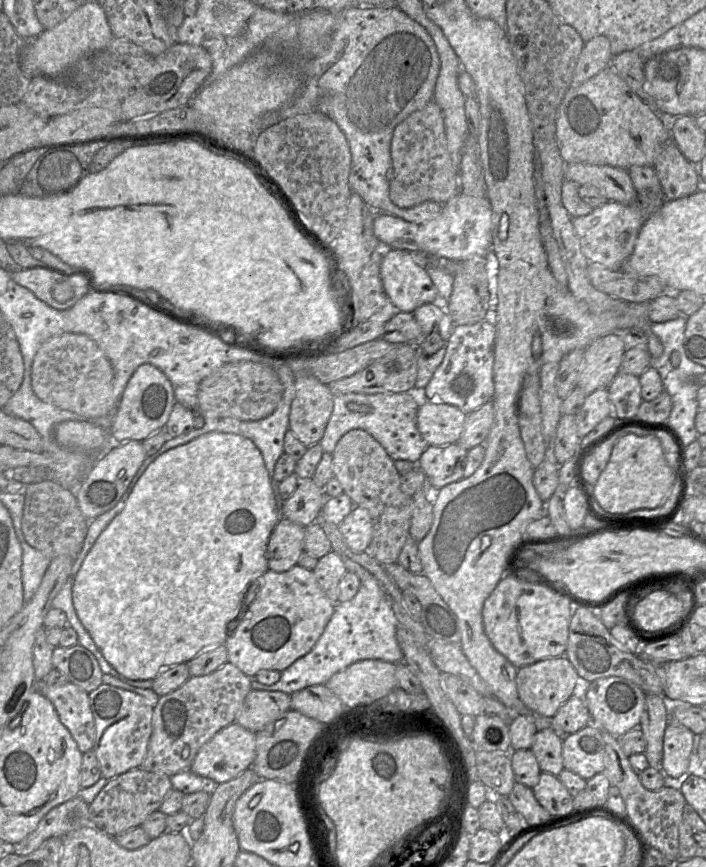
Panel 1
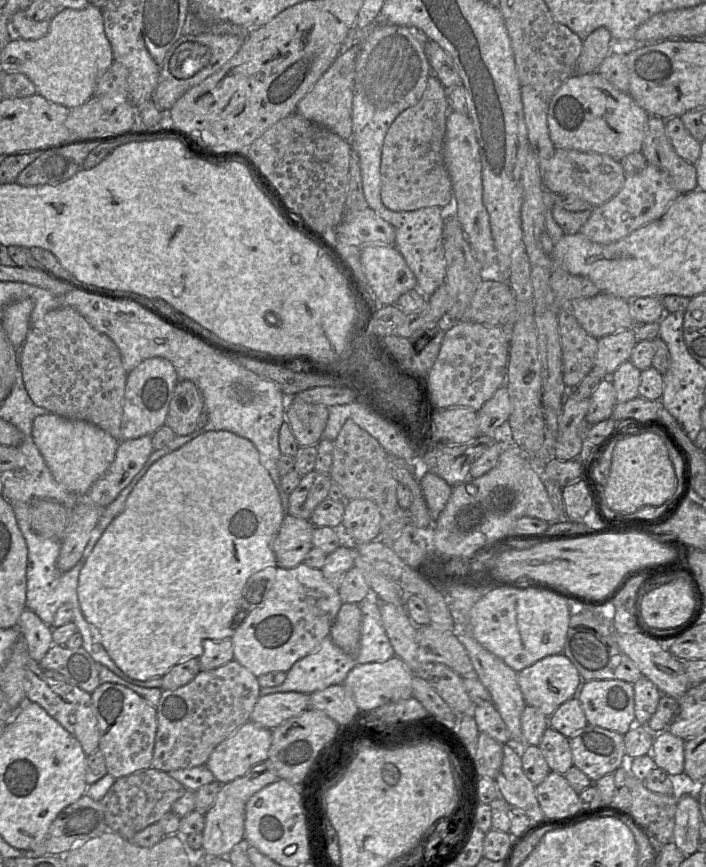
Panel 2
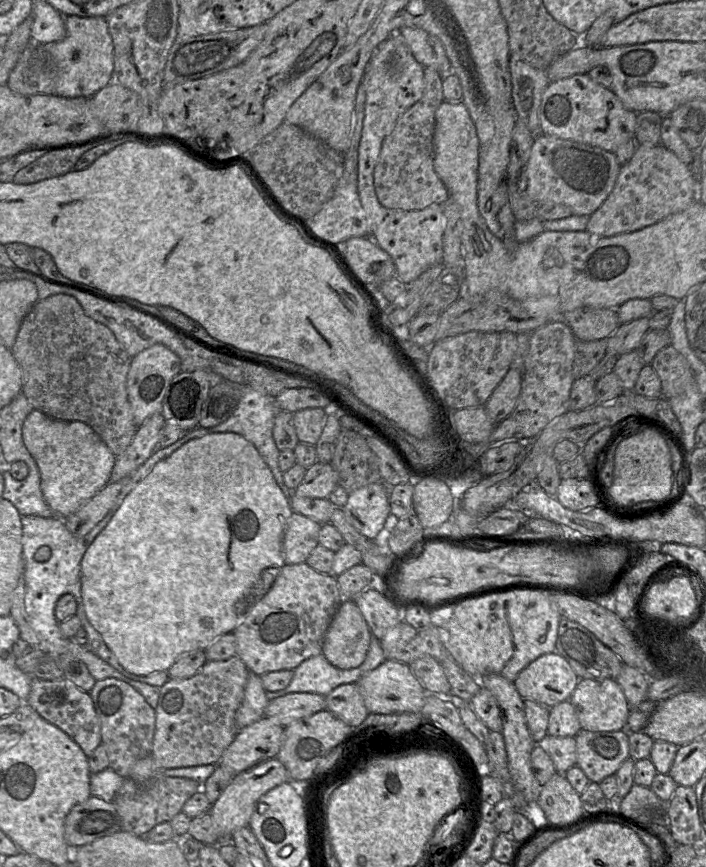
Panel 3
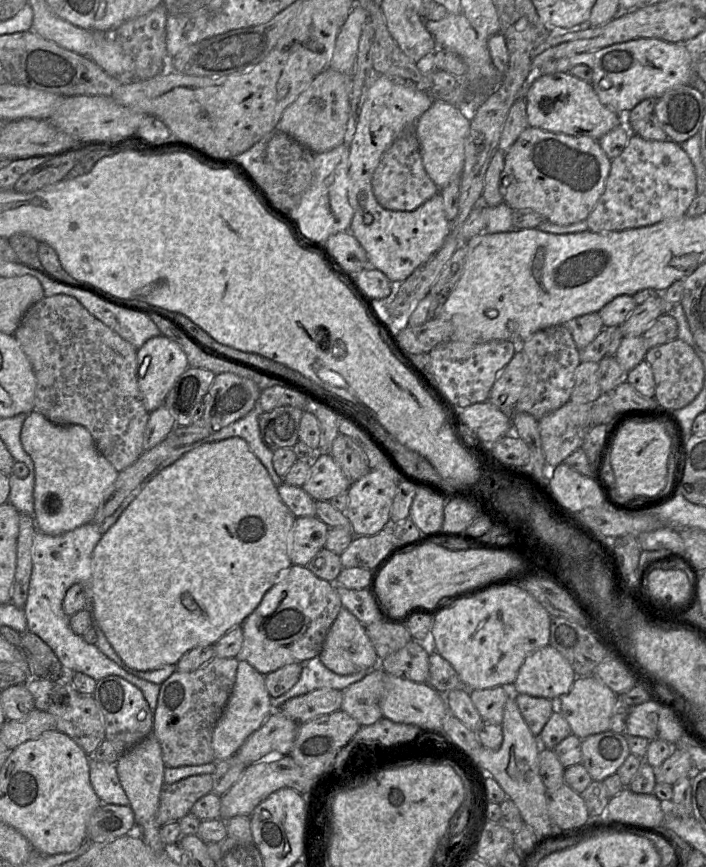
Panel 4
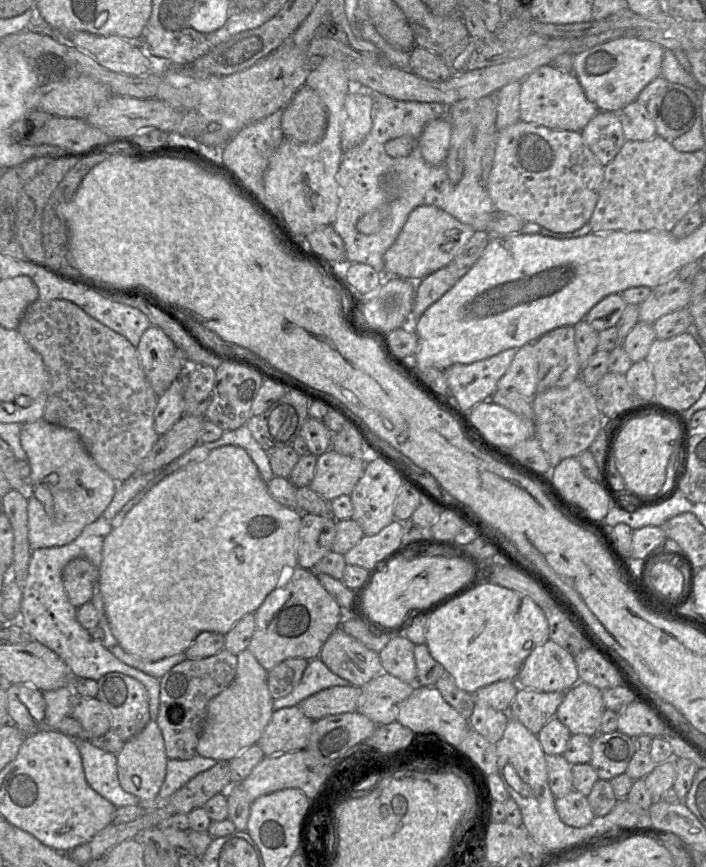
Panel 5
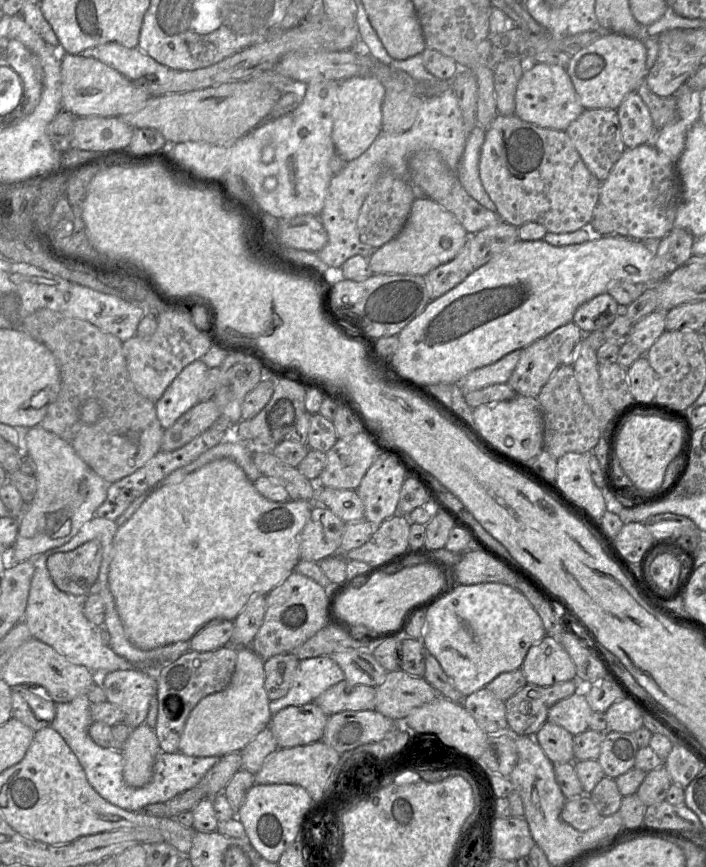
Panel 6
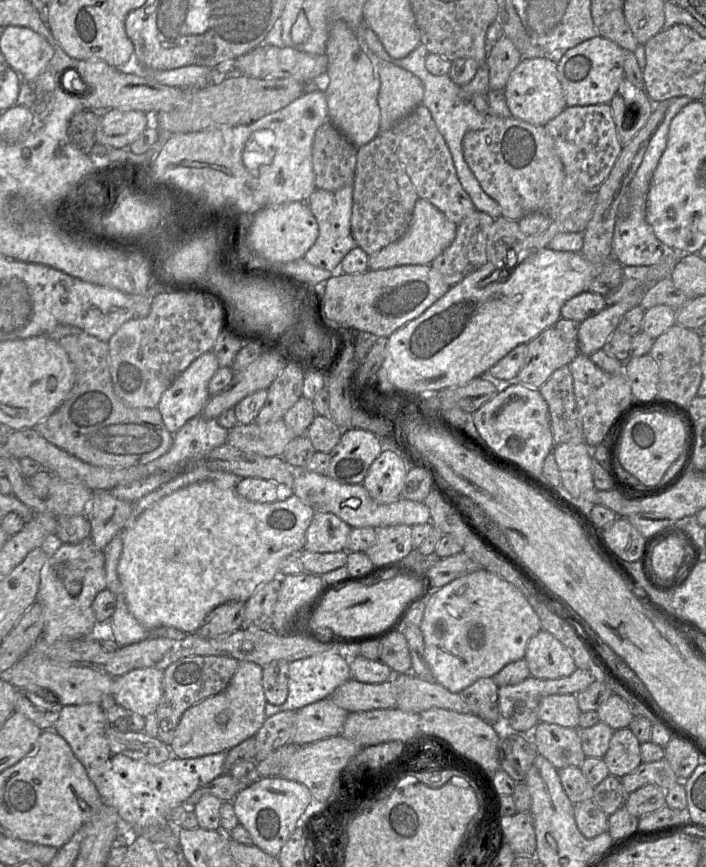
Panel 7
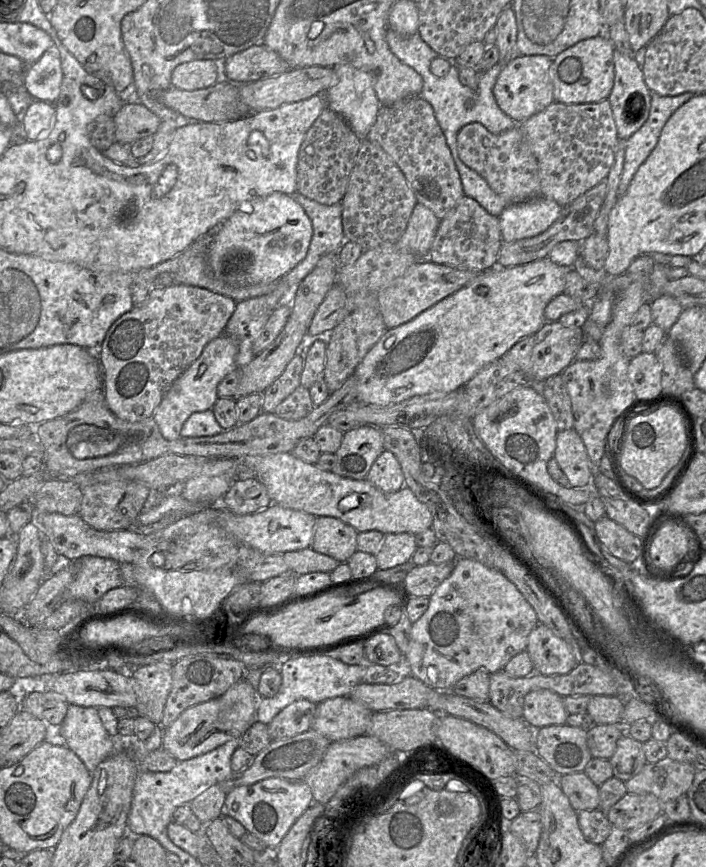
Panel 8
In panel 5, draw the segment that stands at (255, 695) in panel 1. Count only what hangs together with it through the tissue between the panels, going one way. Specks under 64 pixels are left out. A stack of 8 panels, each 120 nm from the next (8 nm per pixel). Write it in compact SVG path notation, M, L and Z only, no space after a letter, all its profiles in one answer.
M334 686L302 700L298 706L312 720L357 711L362 686Z

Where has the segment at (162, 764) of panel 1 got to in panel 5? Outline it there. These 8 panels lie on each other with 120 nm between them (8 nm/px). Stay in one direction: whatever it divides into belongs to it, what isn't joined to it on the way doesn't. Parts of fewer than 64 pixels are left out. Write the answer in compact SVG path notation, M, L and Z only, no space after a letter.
M226 649L213 656L185 659L160 680L156 723L162 733L168 759L186 760L197 755L196 747L203 729L208 703L234 680L237 655Z

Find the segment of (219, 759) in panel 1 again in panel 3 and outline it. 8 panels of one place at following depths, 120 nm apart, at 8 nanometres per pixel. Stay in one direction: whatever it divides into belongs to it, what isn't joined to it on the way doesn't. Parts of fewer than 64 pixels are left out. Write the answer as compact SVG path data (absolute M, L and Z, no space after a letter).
M264 716L238 731L216 765L227 767L238 774L257 762L277 758L283 732L284 727Z

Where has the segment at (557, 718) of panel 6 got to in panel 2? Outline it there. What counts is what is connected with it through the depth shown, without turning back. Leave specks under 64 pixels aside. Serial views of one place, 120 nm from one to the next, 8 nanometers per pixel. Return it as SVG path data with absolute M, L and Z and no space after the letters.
M616 679L583 681L578 699L589 725L625 735L636 724L632 683Z

